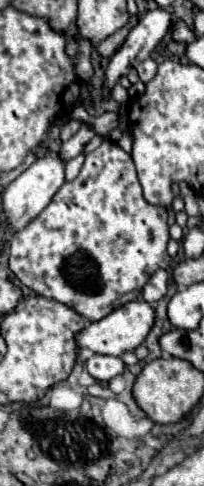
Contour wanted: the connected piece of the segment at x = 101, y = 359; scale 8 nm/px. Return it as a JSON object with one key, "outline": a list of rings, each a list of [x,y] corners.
{"outline":[[[94,354],[86,360],[86,370],[90,372],[90,376],[98,382],[108,382],[114,376],[122,374],[124,370],[124,362],[116,356],[104,356],[104,354]]]}

